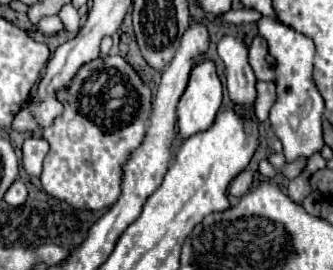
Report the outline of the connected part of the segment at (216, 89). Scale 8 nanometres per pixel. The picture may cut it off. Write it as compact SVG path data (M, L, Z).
M204 59L190 71L188 87L178 103L178 127L182 137L192 137L206 131L222 105L222 81L216 73L216 63Z

